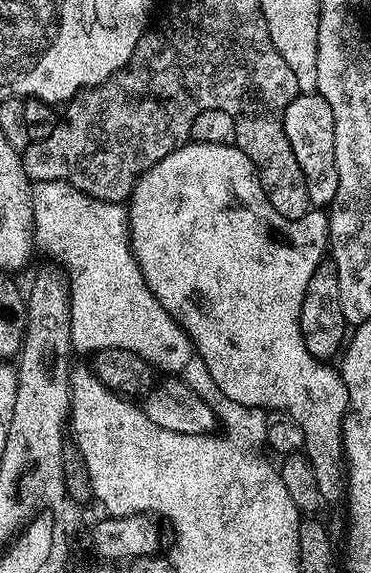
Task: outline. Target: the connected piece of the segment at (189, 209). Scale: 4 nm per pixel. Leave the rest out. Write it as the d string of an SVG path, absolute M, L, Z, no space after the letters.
M188 143L181 146L177 151L165 155L161 163L149 167L139 176L139 182L133 187L131 196L125 205L127 211L127 231L131 238L131 250L141 267L141 275L145 275L145 283L149 283L149 291L169 311L171 318L187 332L191 338L194 352L209 367L209 375L213 375L213 383L242 405L257 407L264 411L278 411L288 413L297 423L303 432L305 452L313 463L313 475L317 475L317 483L321 491L327 495L335 484L340 484L345 473L345 458L343 456L343 418L347 416L349 402L347 400L347 388L342 376L330 369L330 364L324 363L320 358L314 357L305 347L305 339L301 331L301 303L305 299L305 287L309 287L309 279L313 279L313 271L325 259L329 249L329 217L326 212L312 211L306 213L301 219L285 219L269 203L265 191L259 182L259 175L255 171L254 163L235 145L201 145Z

